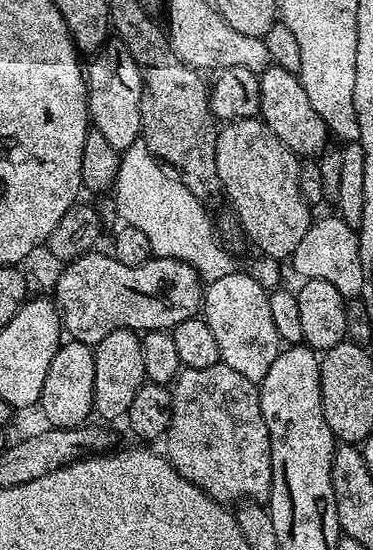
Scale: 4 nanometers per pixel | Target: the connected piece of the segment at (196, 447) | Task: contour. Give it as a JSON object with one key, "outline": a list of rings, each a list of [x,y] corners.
{"outline":[[[222,362],[212,367],[183,368],[171,388],[173,395],[172,419],[164,434],[165,456],[170,465],[200,487],[214,501],[233,503],[242,500],[265,500],[271,489],[271,439],[263,411],[260,410],[259,388]]]}

